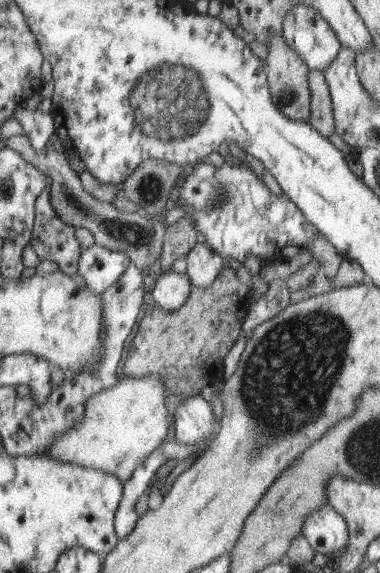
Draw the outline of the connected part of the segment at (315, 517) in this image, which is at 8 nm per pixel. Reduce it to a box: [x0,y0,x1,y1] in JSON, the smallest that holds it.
[302,504,348,555]

